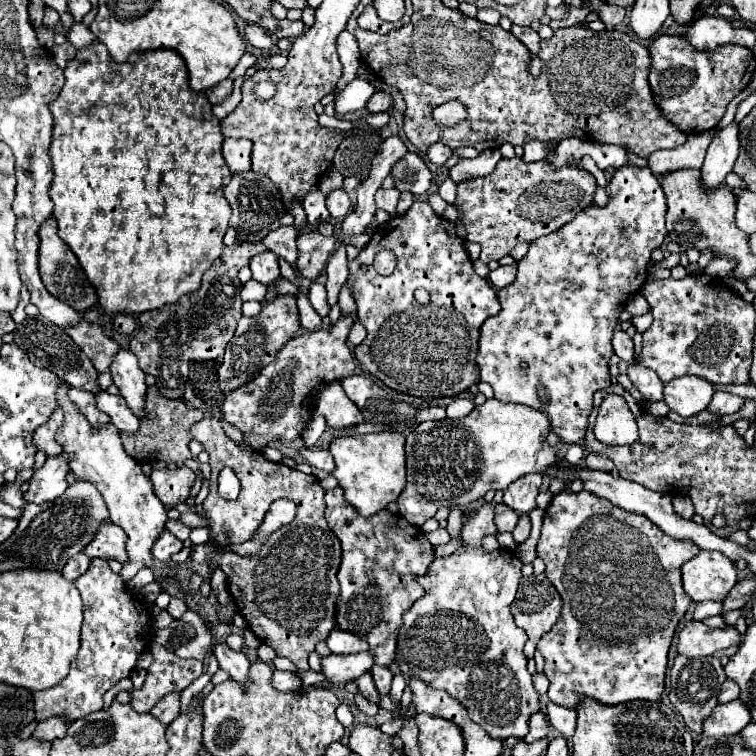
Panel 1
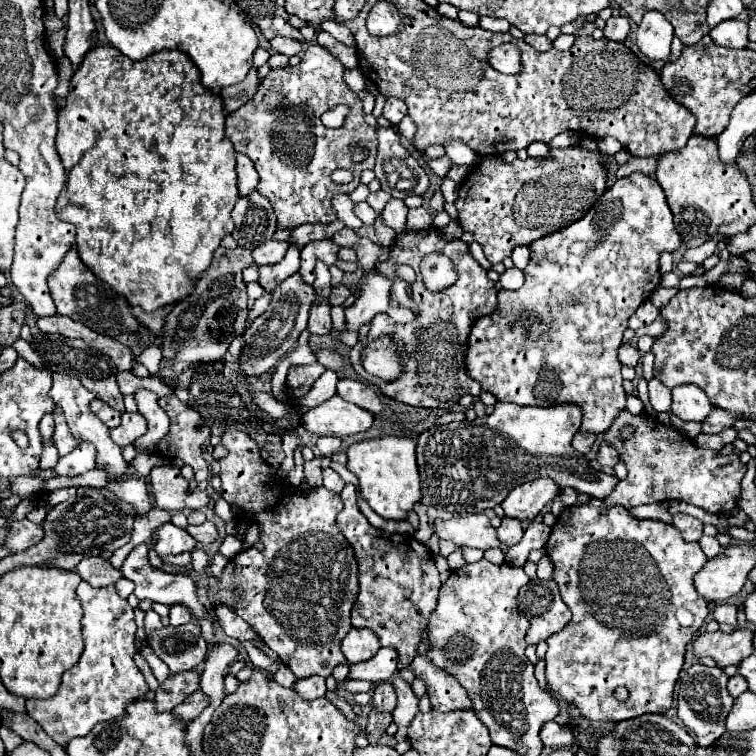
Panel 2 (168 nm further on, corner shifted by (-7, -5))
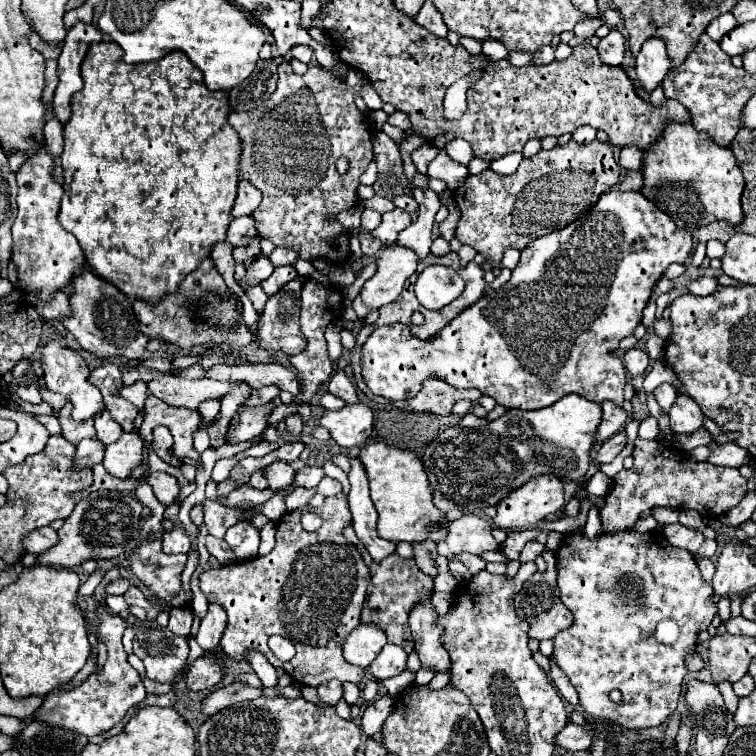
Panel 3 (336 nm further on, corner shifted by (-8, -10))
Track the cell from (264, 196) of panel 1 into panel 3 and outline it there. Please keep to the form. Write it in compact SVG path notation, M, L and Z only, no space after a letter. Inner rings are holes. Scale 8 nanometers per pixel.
M240 216L240 218L234 218L230 222L226 240L232 246L244 246L244 244L250 244L256 236L258 236L258 230L256 230L252 216Z

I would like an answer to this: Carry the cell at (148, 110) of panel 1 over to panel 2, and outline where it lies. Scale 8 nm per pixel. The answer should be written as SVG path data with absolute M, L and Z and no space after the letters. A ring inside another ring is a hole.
M95 45L83 59L81 67L75 71L69 87L69 95L65 107L59 113L59 131L57 131L57 151L61 163L67 171L67 185L57 199L57 217L61 221L69 221L77 227L77 251L81 261L107 285L111 285L117 293L125 295L127 301L143 311L155 311L179 299L185 299L195 287L195 279L209 267L213 251L219 247L219 241L233 231L231 211L237 193L237 173L235 173L235 149L233 143L225 137L225 113L221 95L203 87L201 73L195 63L179 49L175 51L159 51L149 55L143 61L131 61L123 57L113 45Z

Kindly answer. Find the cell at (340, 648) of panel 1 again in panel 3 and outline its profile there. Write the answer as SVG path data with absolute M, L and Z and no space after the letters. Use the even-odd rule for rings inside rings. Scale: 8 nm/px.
M360 624L344 642L344 658L348 664L368 668L386 644L386 634L376 626Z

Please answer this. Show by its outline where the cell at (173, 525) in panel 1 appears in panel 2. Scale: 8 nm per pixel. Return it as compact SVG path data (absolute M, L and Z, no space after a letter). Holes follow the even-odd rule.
M205 521L203 525L197 525L197 527L187 527L187 533L195 539L195 541L199 541L199 543L213 543L213 541L217 541L217 527L211 523L211 521Z

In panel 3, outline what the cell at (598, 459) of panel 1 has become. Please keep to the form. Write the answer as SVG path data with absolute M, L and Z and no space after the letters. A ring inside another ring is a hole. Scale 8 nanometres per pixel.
M620 430L618 434L614 434L610 440L606 440L600 446L600 450L596 452L596 462L598 464L612 462L624 450L624 446L626 446L626 434L624 434L624 430Z

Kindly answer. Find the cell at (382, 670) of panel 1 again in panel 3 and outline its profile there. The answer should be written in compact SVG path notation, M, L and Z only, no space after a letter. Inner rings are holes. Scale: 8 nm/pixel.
M380 694L376 700L372 700L362 714L362 732L366 736L380 732L384 720L388 720L388 716L392 714L394 704L396 704L396 698L390 694Z

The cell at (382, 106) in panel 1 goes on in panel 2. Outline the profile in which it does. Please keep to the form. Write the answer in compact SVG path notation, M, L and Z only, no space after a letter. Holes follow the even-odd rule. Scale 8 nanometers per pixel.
M389 97L387 103L385 103L385 107L383 107L383 117L385 117L391 125L397 125L405 115L407 115L407 105L405 105L401 99Z

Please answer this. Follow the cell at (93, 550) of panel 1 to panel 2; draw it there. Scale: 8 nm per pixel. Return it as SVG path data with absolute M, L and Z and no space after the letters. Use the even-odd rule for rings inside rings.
M141 543L135 547L121 567L123 575L135 583L135 597L149 599L167 605L187 605L197 619L207 611L197 599L197 587L187 575L169 575L151 567L147 559L147 545Z

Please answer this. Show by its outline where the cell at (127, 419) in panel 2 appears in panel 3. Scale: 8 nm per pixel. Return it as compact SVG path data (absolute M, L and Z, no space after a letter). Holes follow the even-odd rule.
M124 432L116 442L106 446L104 468L116 478L128 478L132 468L136 468L142 460L144 442L136 432Z

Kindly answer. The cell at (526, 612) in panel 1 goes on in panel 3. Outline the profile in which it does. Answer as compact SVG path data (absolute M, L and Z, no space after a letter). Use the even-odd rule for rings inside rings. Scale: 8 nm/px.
M556 566L546 568L544 574L536 572L526 584L524 588L518 592L516 596L516 612L522 620L526 620L530 624L530 638L536 640L548 640L554 638L560 630L566 630L572 626L572 612L560 602L558 596L558 586L556 586Z

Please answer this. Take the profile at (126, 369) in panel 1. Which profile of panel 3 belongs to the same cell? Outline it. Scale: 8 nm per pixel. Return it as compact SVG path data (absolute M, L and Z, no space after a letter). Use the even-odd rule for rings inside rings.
M164 426L154 428L154 440L152 440L152 450L168 464L172 466L182 466L182 462L172 454L172 434Z

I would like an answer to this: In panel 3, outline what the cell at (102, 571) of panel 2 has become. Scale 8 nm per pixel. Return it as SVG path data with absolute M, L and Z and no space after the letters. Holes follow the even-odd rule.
M124 578L112 580L112 582L106 584L106 596L108 596L108 594L124 594L124 592L128 590L128 586L130 586L130 582L124 580Z

